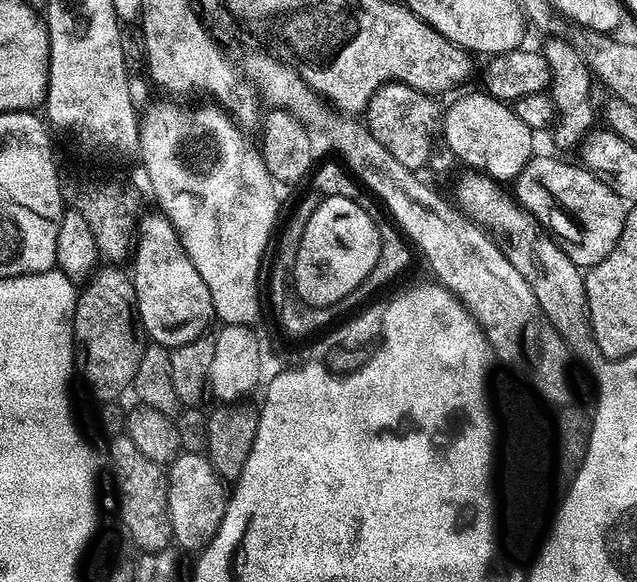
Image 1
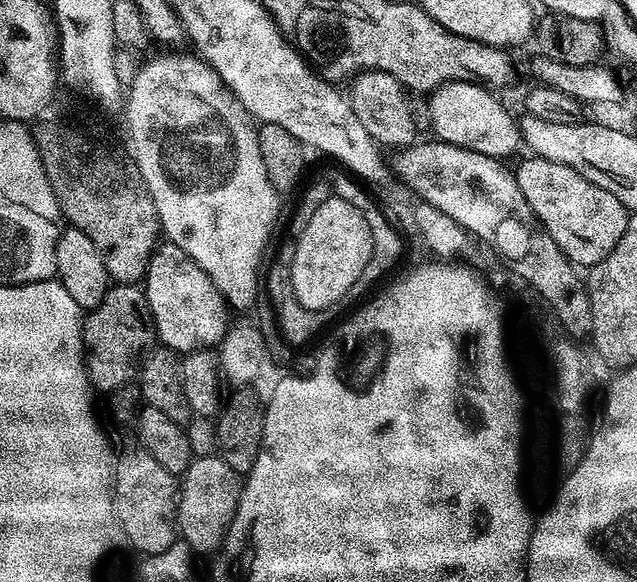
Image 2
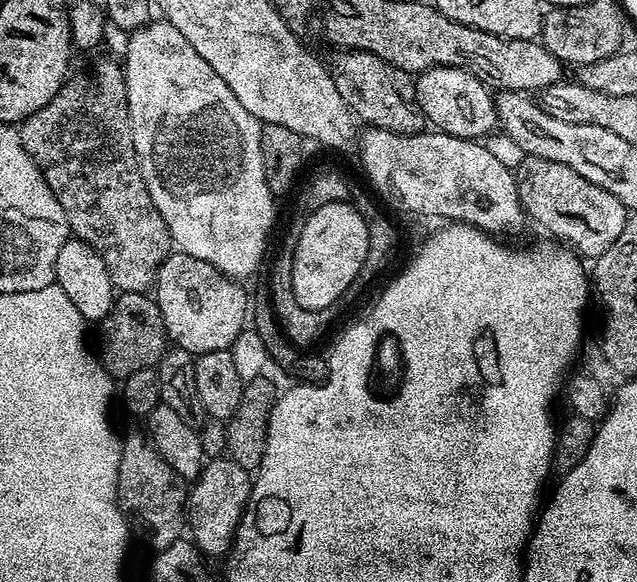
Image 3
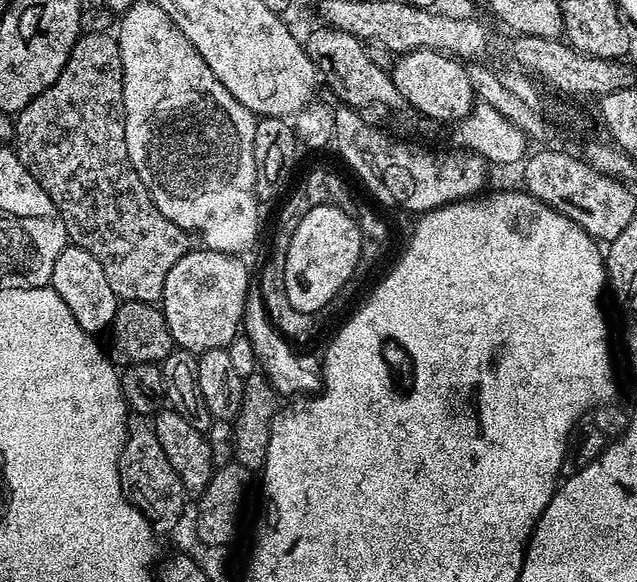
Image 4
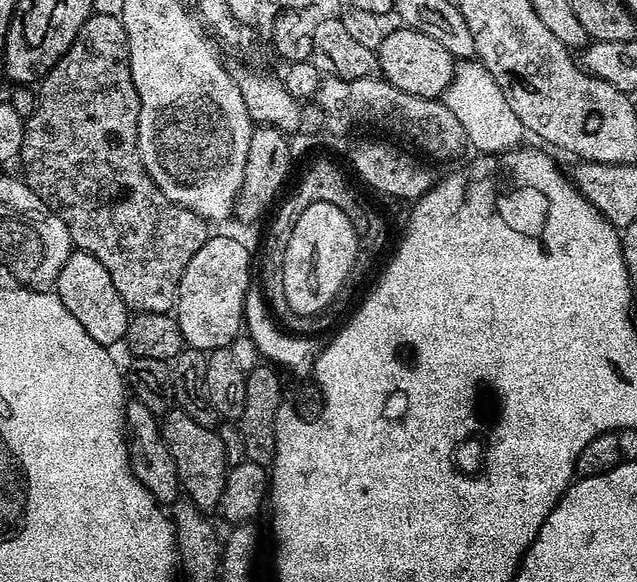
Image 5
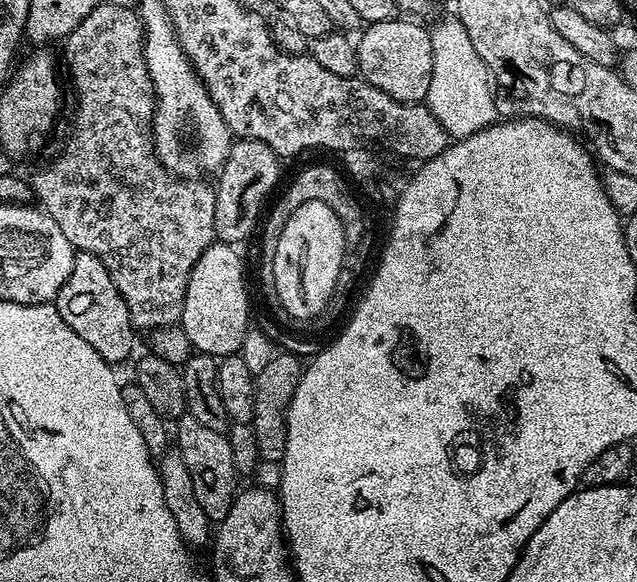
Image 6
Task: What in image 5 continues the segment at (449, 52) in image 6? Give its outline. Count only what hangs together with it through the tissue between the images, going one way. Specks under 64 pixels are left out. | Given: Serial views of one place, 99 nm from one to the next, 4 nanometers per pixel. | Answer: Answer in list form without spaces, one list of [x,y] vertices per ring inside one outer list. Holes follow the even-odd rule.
[[[466,58],[453,67],[452,81],[442,97],[444,104],[452,110],[466,132],[468,144],[482,154],[503,154],[515,149],[526,129],[522,126],[505,94],[489,70],[477,59]]]

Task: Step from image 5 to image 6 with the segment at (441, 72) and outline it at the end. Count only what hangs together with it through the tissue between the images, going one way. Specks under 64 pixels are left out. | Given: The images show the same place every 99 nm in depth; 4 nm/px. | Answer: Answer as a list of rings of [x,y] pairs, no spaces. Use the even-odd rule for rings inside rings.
[[[393,18],[368,24],[359,33],[356,44],[356,57],[360,59],[359,75],[404,104],[424,102],[434,69],[434,54],[431,53],[429,29],[423,26],[412,18]]]

